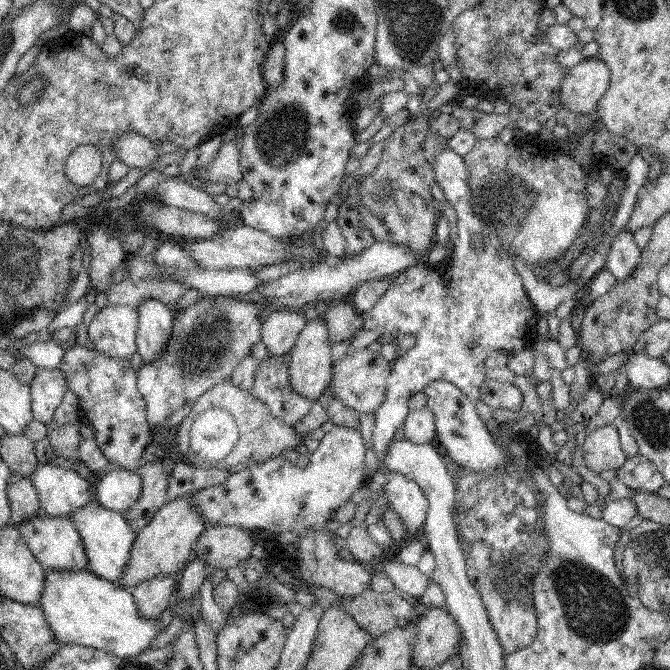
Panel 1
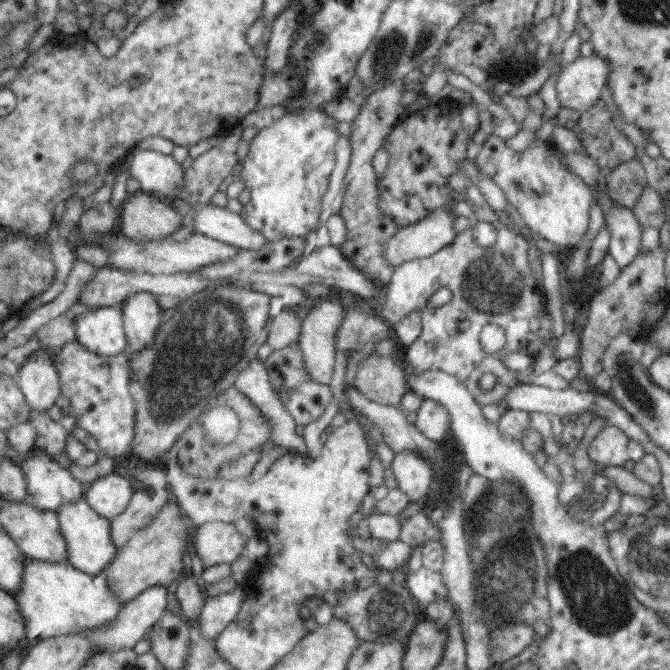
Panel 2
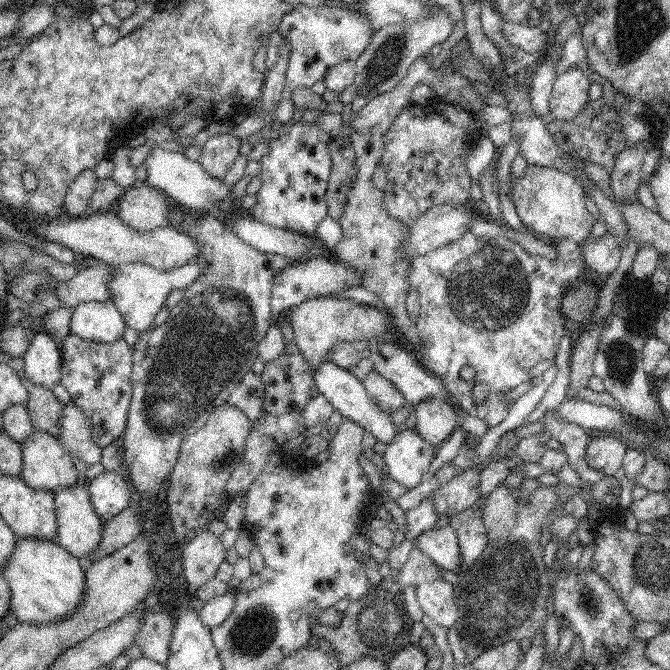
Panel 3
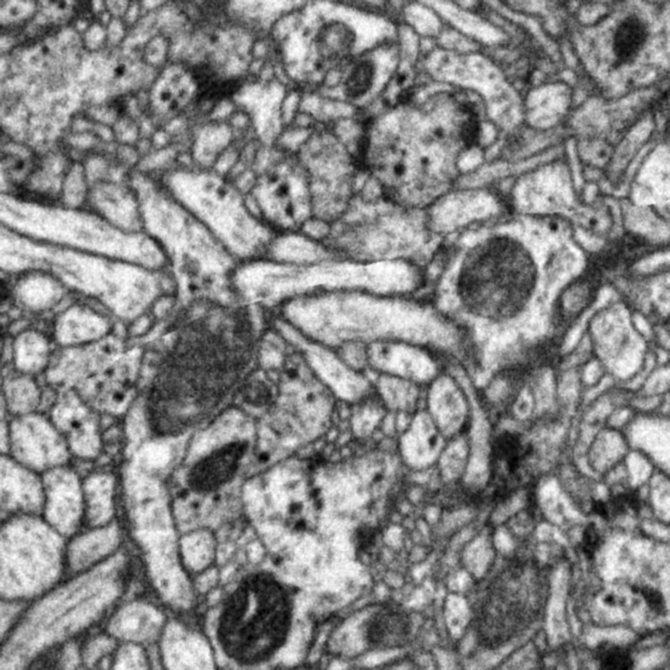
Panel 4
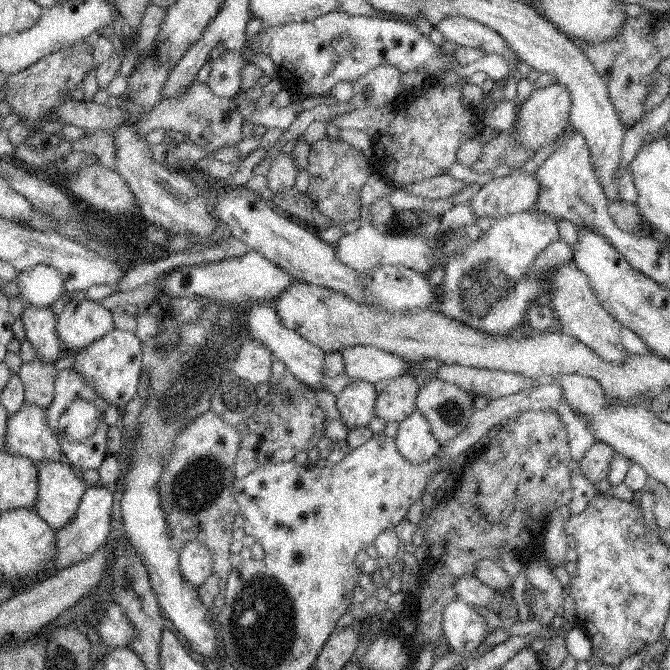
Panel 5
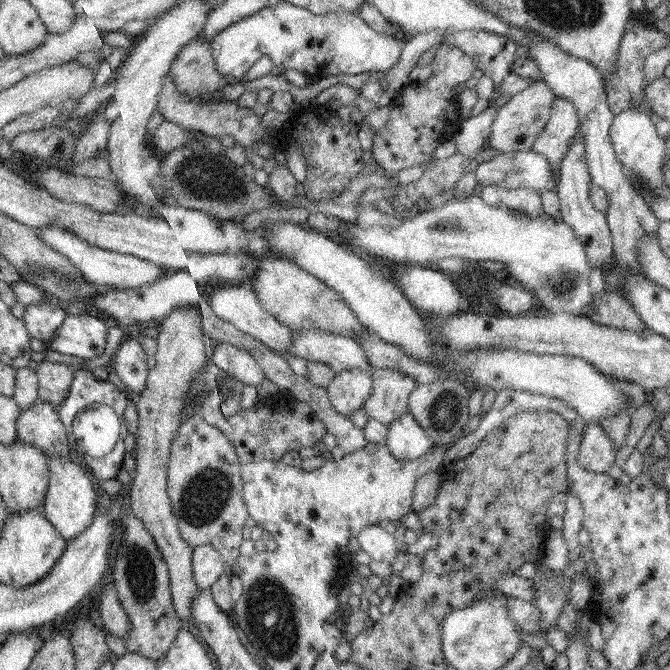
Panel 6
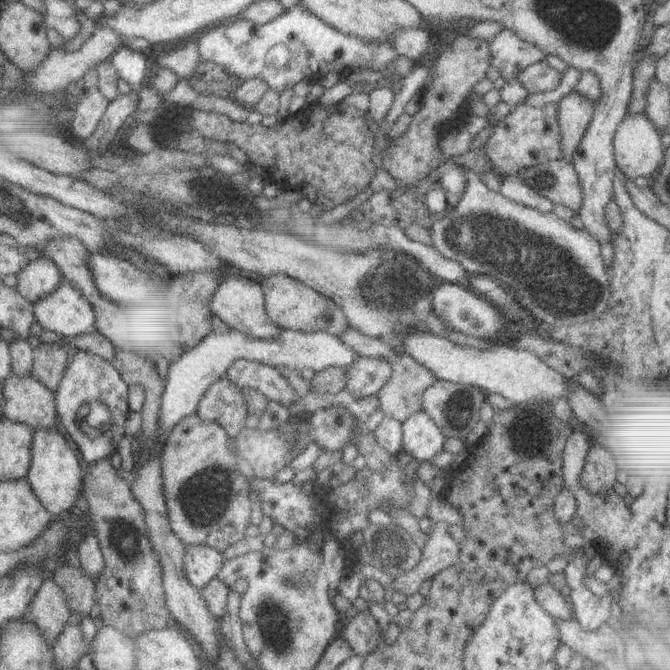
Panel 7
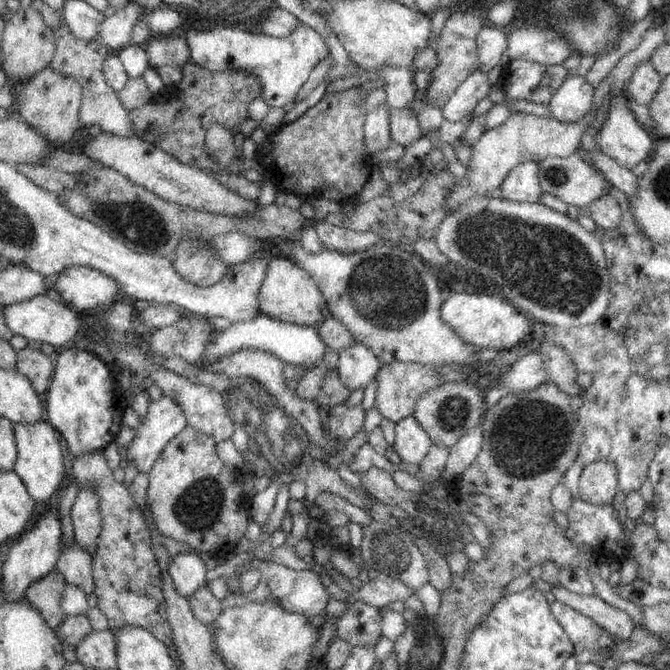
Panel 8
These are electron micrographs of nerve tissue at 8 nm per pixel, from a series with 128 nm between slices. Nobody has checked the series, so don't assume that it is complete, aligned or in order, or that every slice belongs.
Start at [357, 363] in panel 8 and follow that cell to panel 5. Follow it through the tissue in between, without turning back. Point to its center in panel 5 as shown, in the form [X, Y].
[356, 403]

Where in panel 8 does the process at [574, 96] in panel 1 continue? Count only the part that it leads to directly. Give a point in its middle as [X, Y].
[527, 137]

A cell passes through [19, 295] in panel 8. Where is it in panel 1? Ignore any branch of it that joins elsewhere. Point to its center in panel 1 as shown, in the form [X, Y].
[48, 387]

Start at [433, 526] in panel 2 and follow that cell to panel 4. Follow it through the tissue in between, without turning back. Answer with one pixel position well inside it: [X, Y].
[477, 557]

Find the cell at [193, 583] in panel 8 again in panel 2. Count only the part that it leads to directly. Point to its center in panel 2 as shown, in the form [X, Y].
[217, 543]

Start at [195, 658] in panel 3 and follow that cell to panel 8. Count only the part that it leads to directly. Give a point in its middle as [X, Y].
[141, 658]

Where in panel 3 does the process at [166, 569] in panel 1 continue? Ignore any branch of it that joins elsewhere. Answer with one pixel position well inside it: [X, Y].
[12, 668]

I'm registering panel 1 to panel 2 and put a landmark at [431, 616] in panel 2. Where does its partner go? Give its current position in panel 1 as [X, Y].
[426, 622]

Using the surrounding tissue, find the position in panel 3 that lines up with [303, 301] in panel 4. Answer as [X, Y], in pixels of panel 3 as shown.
[301, 304]

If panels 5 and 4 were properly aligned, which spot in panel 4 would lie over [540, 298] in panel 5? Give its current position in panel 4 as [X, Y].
[546, 289]

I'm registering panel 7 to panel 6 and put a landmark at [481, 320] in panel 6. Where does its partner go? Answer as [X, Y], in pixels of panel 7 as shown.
[490, 330]

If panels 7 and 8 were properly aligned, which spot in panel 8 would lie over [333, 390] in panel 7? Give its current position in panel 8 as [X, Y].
[321, 391]

